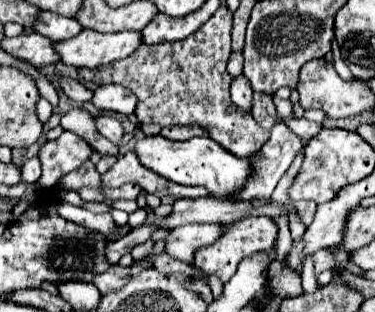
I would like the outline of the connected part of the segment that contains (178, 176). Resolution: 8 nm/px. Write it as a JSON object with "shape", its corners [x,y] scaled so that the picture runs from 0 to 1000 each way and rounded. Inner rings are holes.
{"shape":[[[432,433],[384,439],[363,458],[357,484],[373,503],[373,522],[411,554],[480,593],[533,593],[581,638],[613,638],[640,619],[656,599],[656,580],[677,561],[677,522],[688,510],[688,490],[667,503],[629,503],[560,439],[517,439],[501,452],[453,452]]]}

